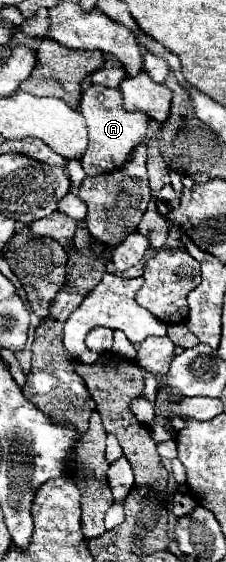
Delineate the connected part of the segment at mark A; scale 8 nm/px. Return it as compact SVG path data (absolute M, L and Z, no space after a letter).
M92 84L82 92L78 112L86 118L90 144L84 156L80 158L82 168L88 176L102 176L122 168L138 144L148 140L148 116L142 112L126 112L122 108L122 94L116 88L106 88Z

